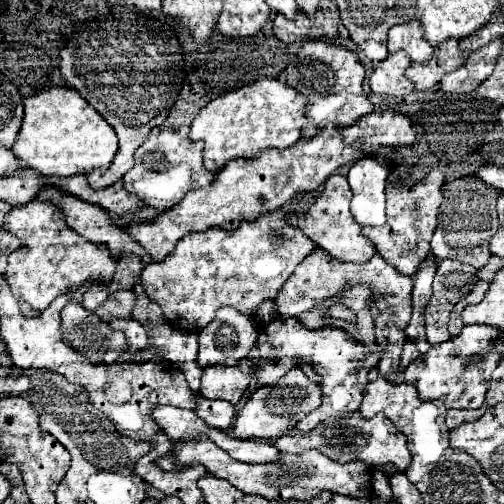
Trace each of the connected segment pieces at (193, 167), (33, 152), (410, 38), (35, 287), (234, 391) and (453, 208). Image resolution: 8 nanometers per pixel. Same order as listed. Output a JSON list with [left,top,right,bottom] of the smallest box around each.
[[122,129,214,210],[12,88,118,178],[388,22,432,62],[6,200,116,310],[202,358,252,404],[432,176,500,268]]

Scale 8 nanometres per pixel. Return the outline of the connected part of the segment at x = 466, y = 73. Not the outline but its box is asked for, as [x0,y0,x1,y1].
[440,38,502,94]

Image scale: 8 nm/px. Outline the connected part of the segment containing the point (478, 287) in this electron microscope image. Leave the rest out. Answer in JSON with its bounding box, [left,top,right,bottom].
[450,280,488,320]

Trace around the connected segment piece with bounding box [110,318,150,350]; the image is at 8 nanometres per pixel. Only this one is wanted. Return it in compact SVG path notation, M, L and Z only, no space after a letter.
M126 318L113 319L110 324L114 330L122 330L126 334L130 350L144 350L144 348L150 346L148 344L148 332L140 322Z

